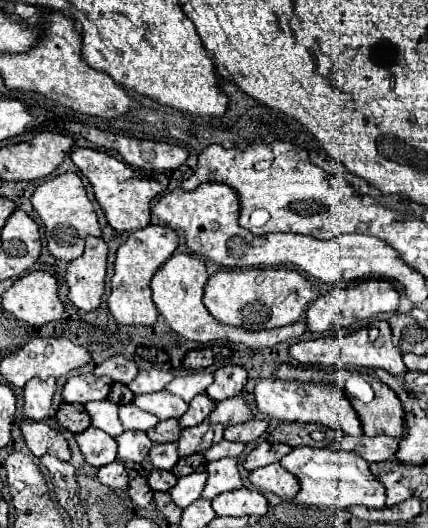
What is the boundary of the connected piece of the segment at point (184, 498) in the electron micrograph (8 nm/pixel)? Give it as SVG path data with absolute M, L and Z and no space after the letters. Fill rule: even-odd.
M193 473L193 475L187 475L187 477L179 477L177 485L169 491L173 501L185 509L189 507L193 501L197 501L201 497L201 491L205 487L205 479L207 479L207 473Z

